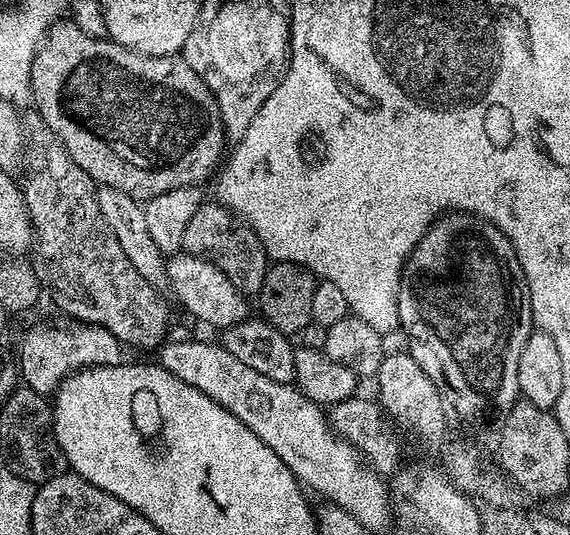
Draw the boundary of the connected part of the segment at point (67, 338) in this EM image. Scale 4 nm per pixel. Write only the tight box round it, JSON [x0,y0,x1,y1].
[18,321,122,397]

